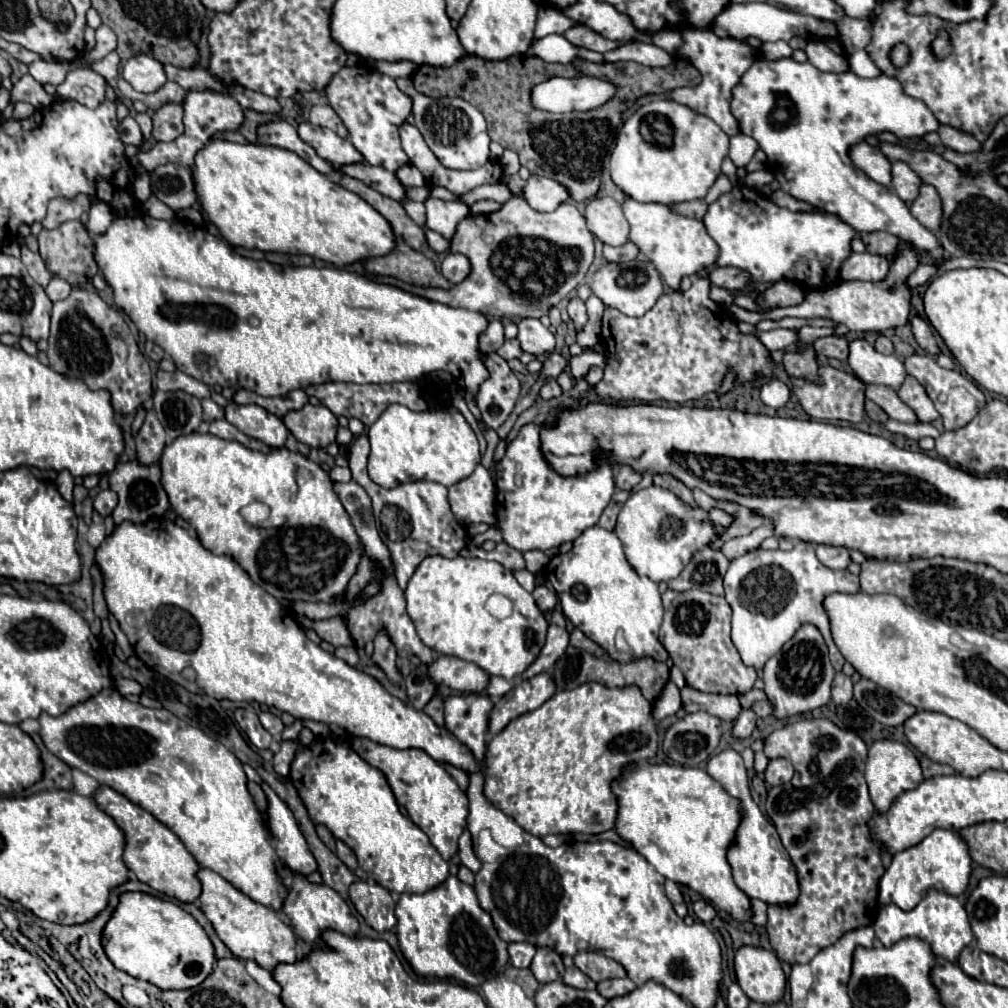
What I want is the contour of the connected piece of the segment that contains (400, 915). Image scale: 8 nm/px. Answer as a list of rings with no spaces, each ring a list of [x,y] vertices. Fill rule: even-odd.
[[[449,874],[443,884],[427,890],[425,894],[401,894],[395,906],[395,916],[399,948],[413,972],[421,978],[455,978],[467,986],[481,986],[485,980],[493,980],[509,964],[507,942],[499,938],[489,912],[479,906],[473,886],[461,882],[457,876]]]

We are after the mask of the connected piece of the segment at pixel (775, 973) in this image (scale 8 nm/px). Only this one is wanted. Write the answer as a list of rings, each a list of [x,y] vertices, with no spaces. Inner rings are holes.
[[[743,946],[735,954],[735,974],[737,984],[749,1000],[759,1004],[775,1004],[783,1000],[787,980],[775,952]]]

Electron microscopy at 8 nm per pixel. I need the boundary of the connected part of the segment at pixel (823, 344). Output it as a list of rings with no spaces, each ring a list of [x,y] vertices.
[[[825,336],[825,338],[817,338],[813,342],[813,348],[817,354],[823,354],[827,358],[837,358],[841,362],[847,360],[849,356],[849,342],[843,336]]]

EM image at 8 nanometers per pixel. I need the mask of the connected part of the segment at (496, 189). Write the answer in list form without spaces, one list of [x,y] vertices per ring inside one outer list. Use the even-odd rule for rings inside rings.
[[[497,182],[497,184],[485,184],[485,186],[479,186],[477,190],[471,190],[469,194],[463,194],[461,200],[471,206],[473,202],[477,200],[495,200],[499,204],[505,204],[507,200],[513,198],[513,192],[507,188],[507,184],[503,182]]]

